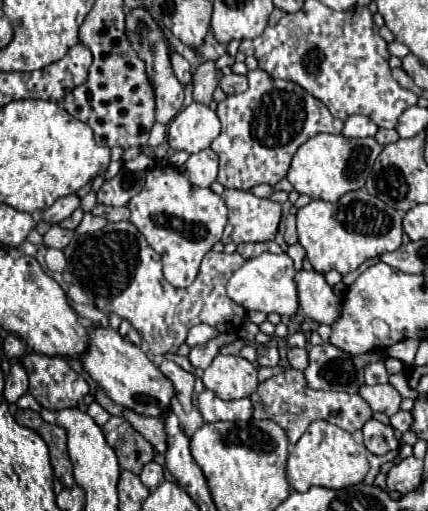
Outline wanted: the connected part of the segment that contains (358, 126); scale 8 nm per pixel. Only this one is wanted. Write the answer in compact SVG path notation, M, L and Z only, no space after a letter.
M352 115L346 119L342 135L344 137L374 137L378 131L376 123L364 115Z

